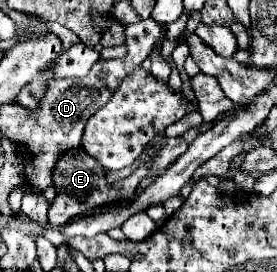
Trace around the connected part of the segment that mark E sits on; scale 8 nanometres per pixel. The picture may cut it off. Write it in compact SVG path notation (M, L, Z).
M76 147L68 153L64 153L54 171L52 171L52 185L56 189L56 197L50 201L50 209L48 209L48 223L50 225L64 225L68 219L76 217L76 215L84 215L88 213L90 209L96 209L100 205L108 205L108 203L118 203L122 199L128 199L132 195L136 195L136 189L138 185L148 177L148 171L154 163L156 155L152 155L150 159L142 161L138 159L136 163L136 171L132 171L132 175L124 177L124 179L118 179L116 183L108 183L108 177L106 177L106 169L100 167L96 163L96 159L92 159L84 147Z

